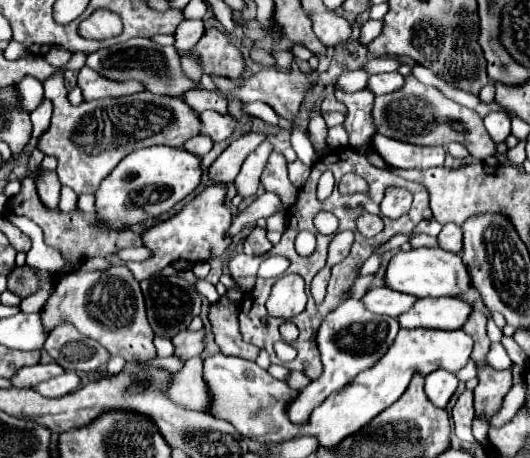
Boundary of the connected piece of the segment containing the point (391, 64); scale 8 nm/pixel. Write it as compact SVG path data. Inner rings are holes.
M381 56L375 59L370 60L368 63L363 65L361 69L368 71L370 75L385 73L385 72L394 72L400 66L400 62L393 58L387 56Z

